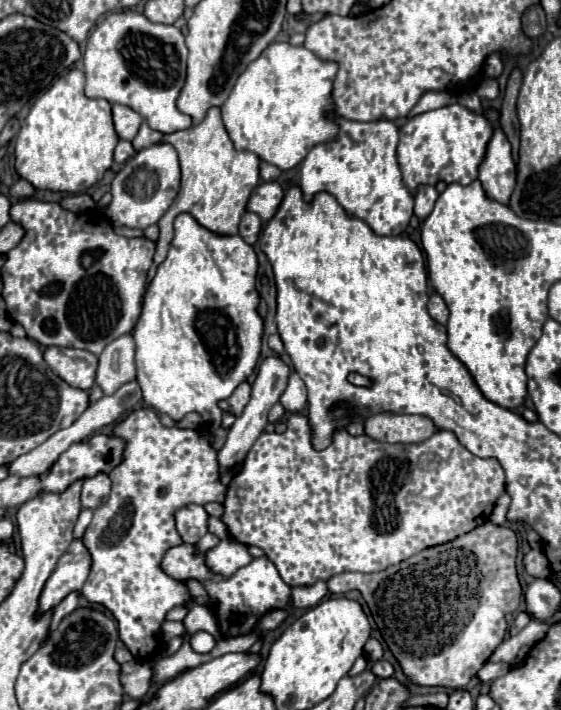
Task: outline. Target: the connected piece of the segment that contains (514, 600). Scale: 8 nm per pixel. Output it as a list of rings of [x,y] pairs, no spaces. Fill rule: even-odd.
[[[484,522],[482,526],[474,528],[464,536],[458,536],[452,542],[426,548],[382,572],[338,574],[328,580],[328,590],[332,594],[358,590],[362,594],[384,642],[388,644],[390,652],[394,654],[394,658],[398,660],[406,678],[412,684],[460,690],[466,688],[466,684],[476,676],[476,672],[488,662],[492,652],[504,640],[508,628],[504,616],[508,612],[518,610],[522,588],[516,574],[516,554],[518,554],[516,534],[506,526]]]

